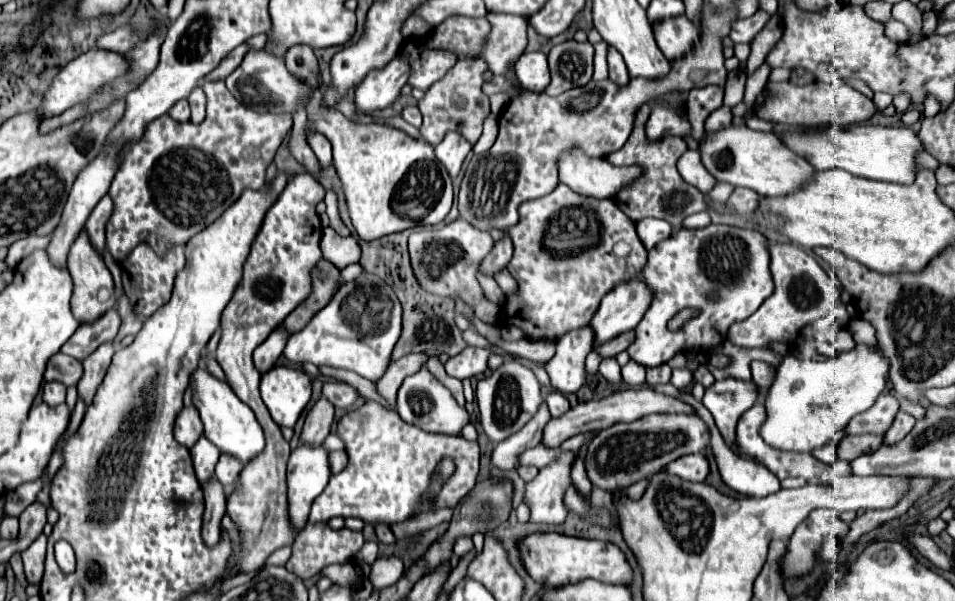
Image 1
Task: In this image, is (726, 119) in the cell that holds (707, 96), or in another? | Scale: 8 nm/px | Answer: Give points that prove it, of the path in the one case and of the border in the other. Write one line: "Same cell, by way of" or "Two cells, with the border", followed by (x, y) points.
Two cells, with the border (706, 135), (704, 129), (704, 123), (706, 122), (706, 119), (714, 111), (717, 111), (723, 105)

